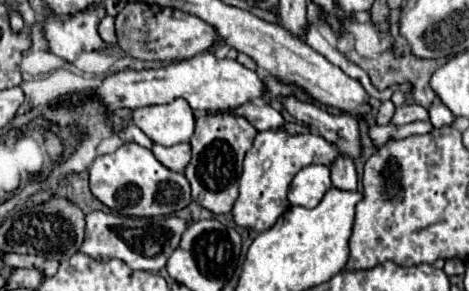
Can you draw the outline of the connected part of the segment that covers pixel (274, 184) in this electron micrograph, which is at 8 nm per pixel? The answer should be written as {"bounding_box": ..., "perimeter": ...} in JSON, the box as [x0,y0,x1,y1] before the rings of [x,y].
{"bounding_box":[232,130,338,232],"perimeter":[[[280,130],[258,132],[252,148],[244,158],[244,172],[240,176],[240,196],[232,208],[232,216],[236,226],[252,228],[256,232],[264,232],[274,226],[274,222],[288,210],[290,202],[286,198],[288,186],[292,178],[310,164],[330,166],[330,160],[338,156],[338,148],[326,142],[318,134],[300,134],[290,136]]]}

